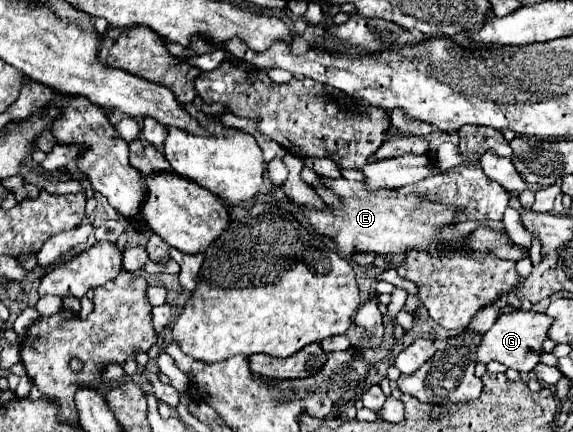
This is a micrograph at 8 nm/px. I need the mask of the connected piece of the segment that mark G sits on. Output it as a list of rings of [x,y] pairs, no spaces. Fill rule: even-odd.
[[[515,311],[511,315],[501,315],[497,323],[483,333],[483,341],[477,349],[477,361],[479,363],[491,363],[499,361],[509,369],[515,369],[519,373],[531,373],[535,365],[539,363],[539,349],[543,341],[547,339],[547,333],[553,325],[553,317],[545,313],[535,313],[535,311]]]

